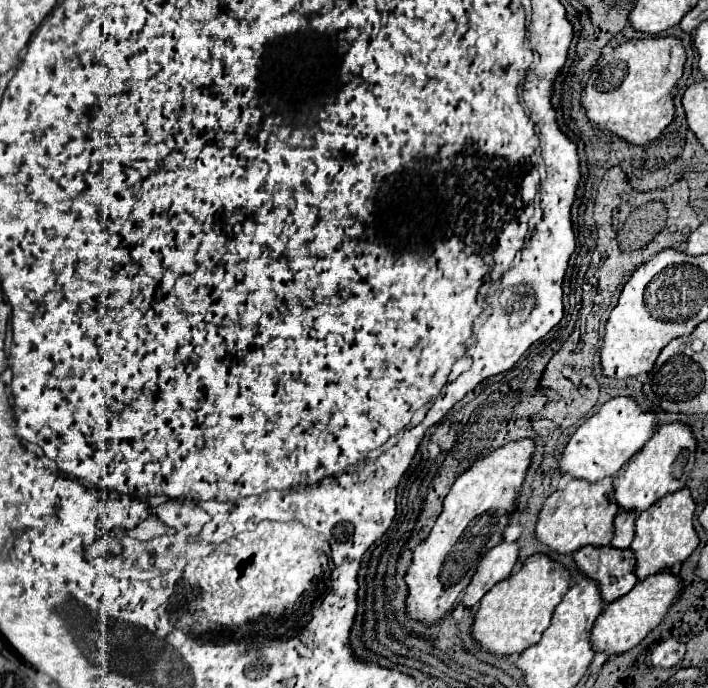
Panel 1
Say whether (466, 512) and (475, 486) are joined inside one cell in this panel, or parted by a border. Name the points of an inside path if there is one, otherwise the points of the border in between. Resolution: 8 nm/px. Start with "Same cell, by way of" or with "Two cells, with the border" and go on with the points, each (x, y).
Same cell, by way of (472, 500)

